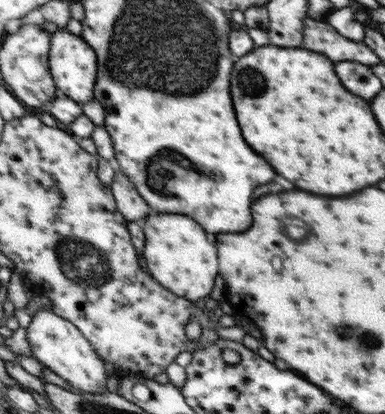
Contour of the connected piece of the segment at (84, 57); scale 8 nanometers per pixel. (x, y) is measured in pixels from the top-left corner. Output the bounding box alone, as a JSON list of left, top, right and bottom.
[50,30,97,104]

